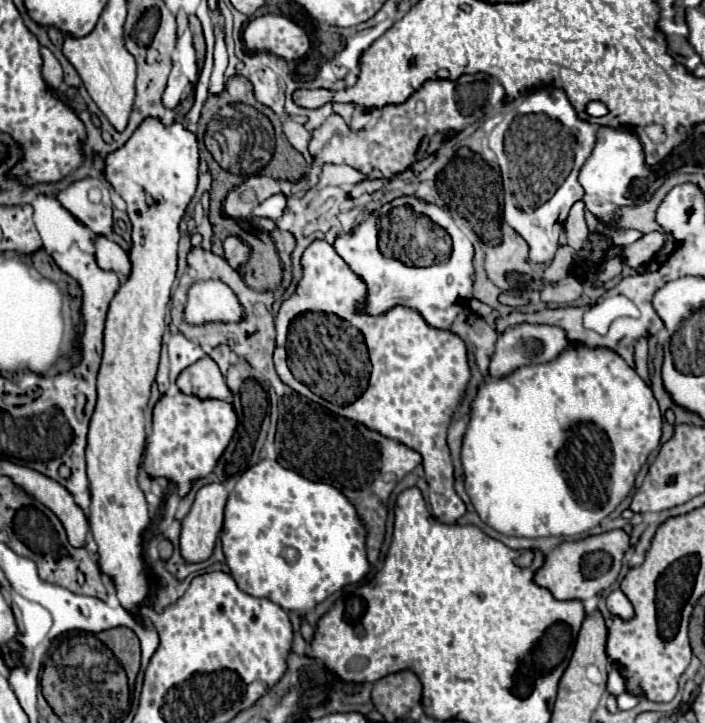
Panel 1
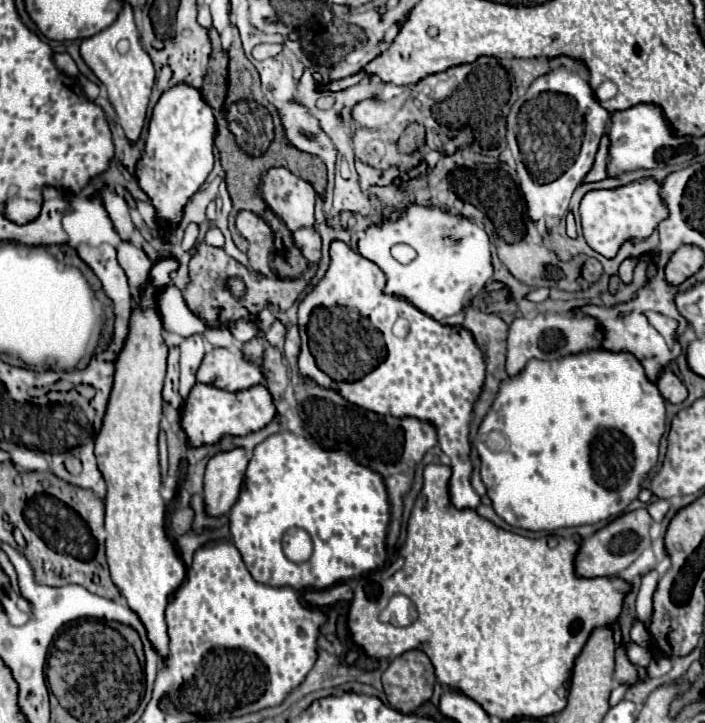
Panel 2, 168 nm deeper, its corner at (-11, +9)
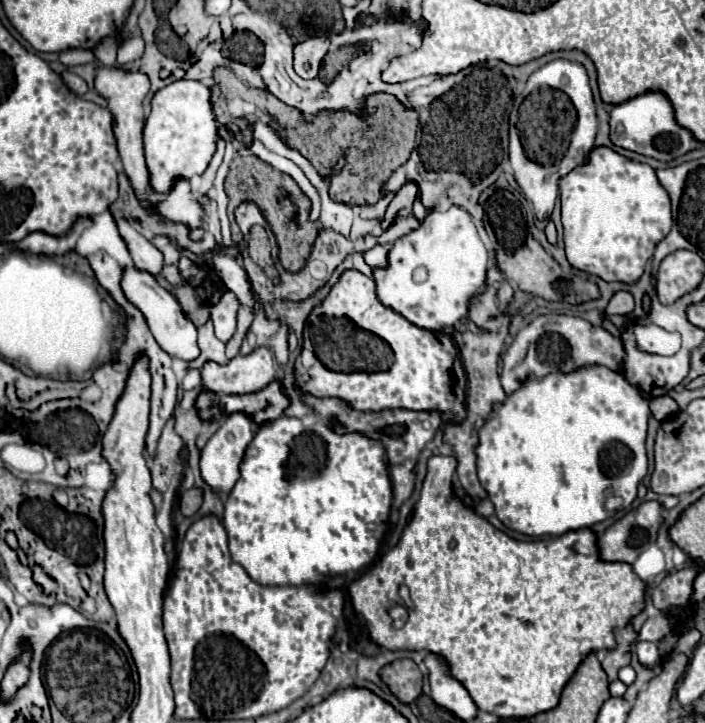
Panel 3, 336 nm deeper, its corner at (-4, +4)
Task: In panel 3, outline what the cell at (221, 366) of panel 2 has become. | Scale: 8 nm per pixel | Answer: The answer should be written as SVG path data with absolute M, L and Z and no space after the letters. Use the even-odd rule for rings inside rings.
M267 347L249 355L237 355L229 365L207 361L201 369L203 387L217 395L255 393L275 379L275 361Z

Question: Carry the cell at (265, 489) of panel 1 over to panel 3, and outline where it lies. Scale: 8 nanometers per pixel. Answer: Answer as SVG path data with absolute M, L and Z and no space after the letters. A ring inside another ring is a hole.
M279 417L263 423L247 447L241 477L225 501L223 525L229 535L233 561L237 561L255 583L301 587L325 583L333 577L347 577L371 567L385 533L389 507L391 483L381 443L353 433L337 435L323 423L305 427L299 419Z

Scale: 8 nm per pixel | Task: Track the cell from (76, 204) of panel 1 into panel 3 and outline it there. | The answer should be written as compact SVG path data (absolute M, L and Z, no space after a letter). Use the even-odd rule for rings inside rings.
M119 217L115 219L115 223L119 227L123 241L127 243L127 249L135 261L135 267L149 271L151 275L157 275L163 267L163 255L159 253L159 249L149 239L145 239L141 233L137 233L135 227L127 219Z

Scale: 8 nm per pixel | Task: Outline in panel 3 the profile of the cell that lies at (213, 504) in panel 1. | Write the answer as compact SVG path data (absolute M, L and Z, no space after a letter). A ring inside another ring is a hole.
M243 413L227 415L225 421L221 423L219 431L207 441L205 449L201 451L201 477L215 493L229 495L233 485L237 483L237 479L239 479L239 465L241 465L241 459L245 455L247 445L253 439L253 429L255 429L255 423L247 415L243 415Z

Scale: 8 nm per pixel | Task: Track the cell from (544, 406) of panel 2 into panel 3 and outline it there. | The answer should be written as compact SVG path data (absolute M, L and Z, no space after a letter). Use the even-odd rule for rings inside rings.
M593 365L593 367L581 367L573 373L549 373L541 379L529 375L517 391L513 391L511 395L507 395L507 399L503 403L497 403L493 407L493 411L487 417L485 425L479 429L479 445L475 449L475 453L477 453L477 471L479 471L479 481L481 481L483 489L489 493L489 499L495 505L497 519L505 527L509 527L511 531L525 533L530 537L559 536L567 533L567 531L591 527L595 523L601 523L601 521L613 517L613 511L609 511L605 507L607 491L611 491L613 495L619 495L623 499L621 509L627 509L633 503L633 499L637 497L637 487L639 487L641 479L647 475L645 439L647 439L649 417L651 417L651 409L649 409L647 399L639 393L637 387L631 387L631 383L621 373L617 373L613 369Z

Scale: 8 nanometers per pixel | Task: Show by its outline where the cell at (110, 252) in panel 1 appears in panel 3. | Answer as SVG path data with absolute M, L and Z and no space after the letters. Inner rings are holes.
M137 267L123 269L121 289L123 289L125 297L143 313L155 341L159 343L159 347L163 351L167 351L171 357L177 357L177 359L183 359L183 361L193 361L199 355L197 327L193 325L191 319L187 319L181 305L177 303L177 299L165 287L161 287L151 273L141 271Z

